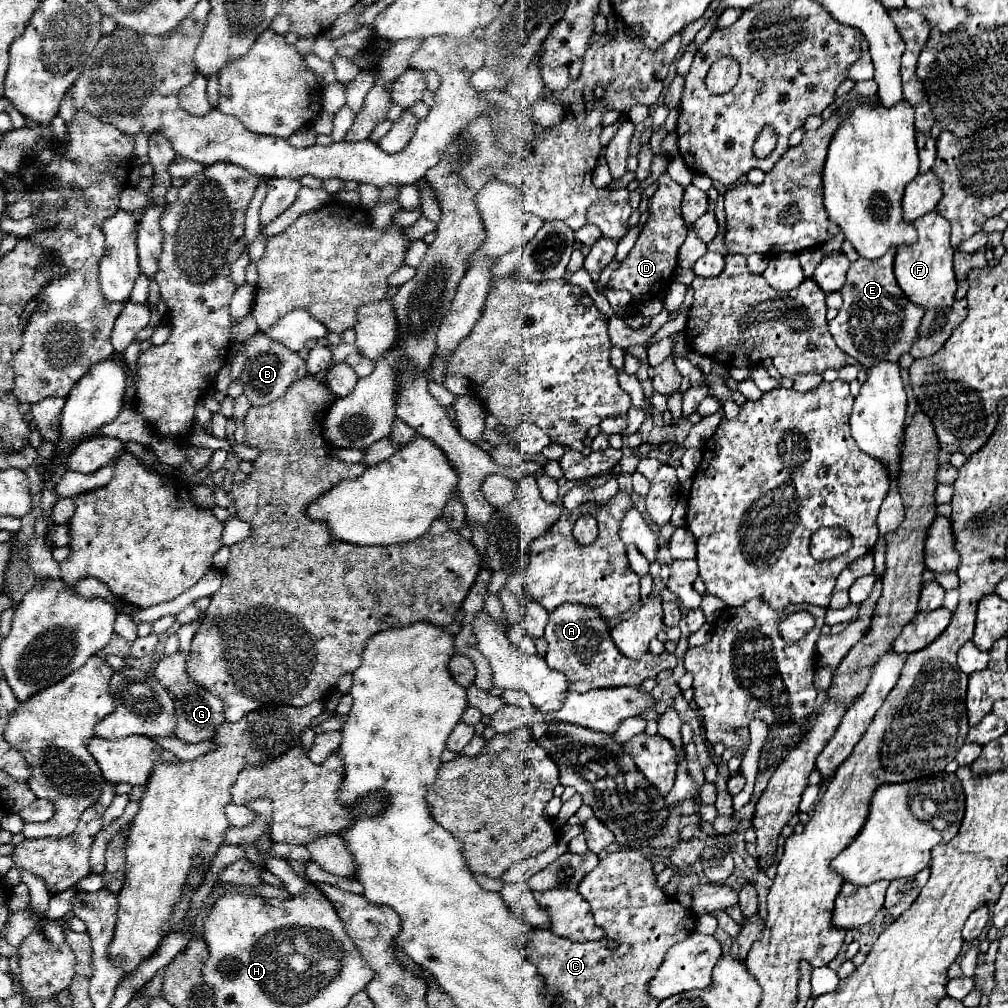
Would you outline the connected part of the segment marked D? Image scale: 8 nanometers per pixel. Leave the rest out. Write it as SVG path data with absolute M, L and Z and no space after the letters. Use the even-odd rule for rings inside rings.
M662 174L658 178L658 192L650 198L650 216L648 216L634 248L626 256L626 260L622 260L620 266L612 272L612 276L608 280L608 288L628 290L636 302L652 300L668 290L672 272L676 270L678 248L686 240L684 218L678 216L678 204L682 200L682 192L684 192L682 186L676 184L668 174Z

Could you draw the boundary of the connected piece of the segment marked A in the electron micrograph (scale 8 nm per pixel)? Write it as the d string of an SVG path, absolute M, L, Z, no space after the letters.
M564 604L550 614L550 622L544 634L548 642L546 662L550 668L566 674L570 682L570 690L588 692L594 688L620 688L620 686L640 686L646 678L656 678L662 670L672 670L676 666L674 654L646 654L646 662L628 660L624 654L616 650L610 642L610 628L606 618L600 618L598 610L588 606Z

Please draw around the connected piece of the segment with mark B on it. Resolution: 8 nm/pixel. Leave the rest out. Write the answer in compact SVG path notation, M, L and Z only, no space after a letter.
M258 332L246 340L246 362L240 374L240 382L252 406L264 406L268 402L274 402L276 398L286 394L288 386L292 386L294 382L306 376L308 376L308 368L306 362L298 356L298 352L288 350L284 344L268 338L264 332Z

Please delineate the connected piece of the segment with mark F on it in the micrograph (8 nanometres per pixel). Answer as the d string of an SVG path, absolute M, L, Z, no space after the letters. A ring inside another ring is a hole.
M926 214L924 218L918 218L914 222L918 232L918 242L912 246L902 246L896 254L894 274L898 280L898 286L902 288L904 296L922 306L924 310L930 308L948 308L954 302L956 294L956 276L952 268L952 256L954 248L950 246L950 224L946 218L938 214Z

